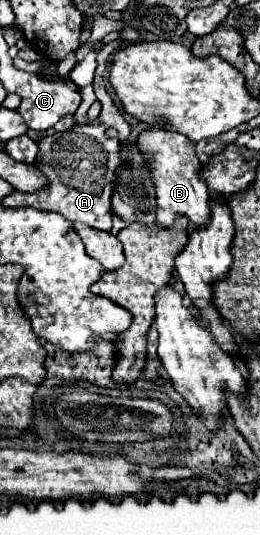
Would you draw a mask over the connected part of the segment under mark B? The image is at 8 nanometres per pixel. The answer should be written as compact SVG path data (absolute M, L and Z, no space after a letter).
M151 125L139 137L139 149L147 153L147 161L157 189L157 225L169 229L177 215L185 215L195 229L205 229L211 219L211 193L201 179L201 163L195 155L195 141L173 131L165 131L159 125Z

